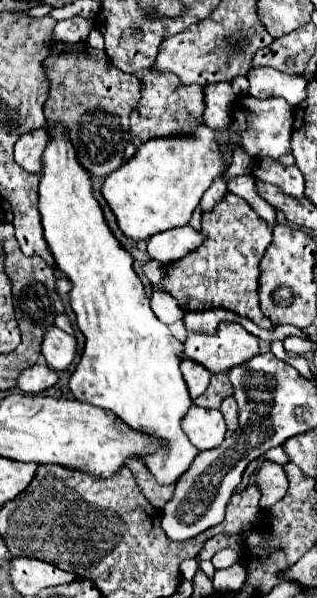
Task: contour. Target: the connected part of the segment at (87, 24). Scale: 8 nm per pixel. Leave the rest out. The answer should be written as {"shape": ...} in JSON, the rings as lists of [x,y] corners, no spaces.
{"shape":[[[68,18],[56,24],[54,40],[60,42],[84,42],[92,30],[92,22],[88,18]]]}

